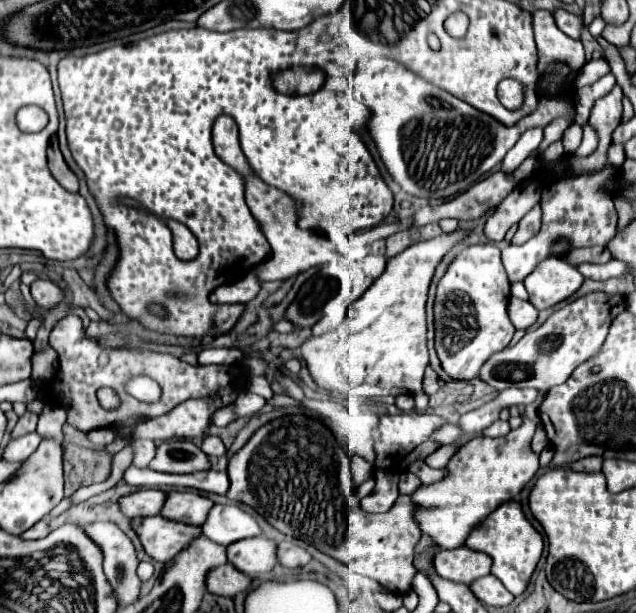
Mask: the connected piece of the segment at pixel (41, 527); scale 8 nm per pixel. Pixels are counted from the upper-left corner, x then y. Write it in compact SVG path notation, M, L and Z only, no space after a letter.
M43 519L43 521L35 523L31 529L27 529L21 537L23 537L23 539L39 539L39 537L45 537L45 535L49 535L49 533L51 533L49 523Z

